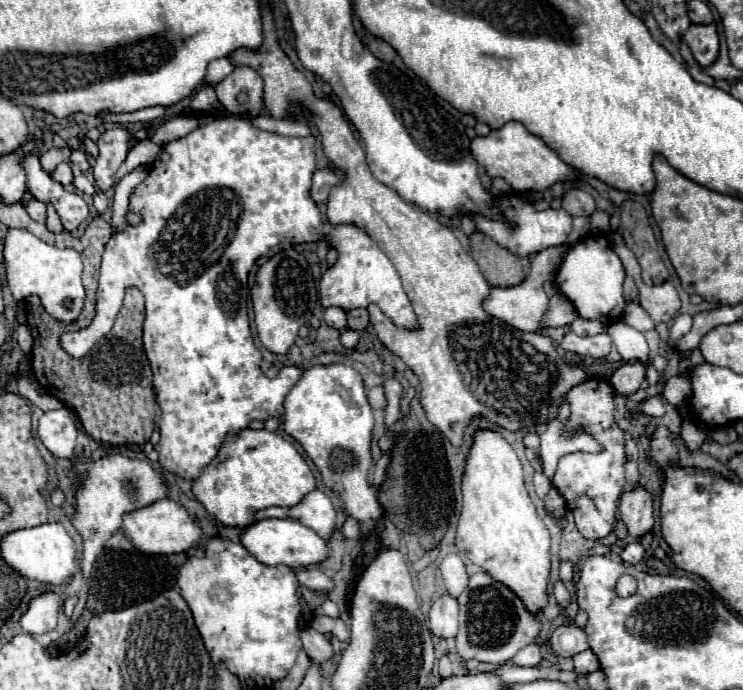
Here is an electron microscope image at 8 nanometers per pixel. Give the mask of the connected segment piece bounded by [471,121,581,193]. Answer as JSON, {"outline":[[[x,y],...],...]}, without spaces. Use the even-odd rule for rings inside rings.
{"outline":[[[507,123],[505,127],[491,131],[487,137],[475,137],[471,141],[473,157],[477,157],[477,163],[485,167],[487,175],[491,177],[503,177],[515,191],[533,191],[543,193],[555,183],[577,183],[581,177],[579,173],[565,163],[555,149],[551,149],[541,137],[531,135],[521,123]]]}

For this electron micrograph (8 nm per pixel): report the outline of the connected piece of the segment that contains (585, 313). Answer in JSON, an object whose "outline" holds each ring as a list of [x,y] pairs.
{"outline":[[[589,235],[569,249],[557,271],[555,283],[559,291],[575,305],[581,317],[617,321],[621,319],[625,307],[623,279],[625,279],[625,269],[615,251],[609,247],[609,241],[605,237]]]}

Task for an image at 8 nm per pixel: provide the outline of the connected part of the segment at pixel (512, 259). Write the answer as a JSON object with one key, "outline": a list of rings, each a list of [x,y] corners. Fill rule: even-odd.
{"outline":[[[481,231],[471,237],[471,255],[491,287],[515,287],[525,279],[519,259]]]}

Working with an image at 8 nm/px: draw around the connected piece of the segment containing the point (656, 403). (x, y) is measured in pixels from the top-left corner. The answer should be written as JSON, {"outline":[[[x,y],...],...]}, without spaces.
{"outline":[[[649,395],[641,401],[641,407],[639,407],[641,413],[649,415],[649,417],[663,417],[665,415],[665,403],[659,395]]]}

